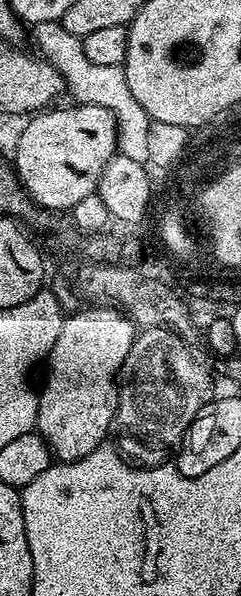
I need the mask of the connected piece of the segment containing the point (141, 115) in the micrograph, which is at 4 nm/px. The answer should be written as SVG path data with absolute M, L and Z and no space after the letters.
M60 20L55 22L39 22L32 26L35 43L39 47L38 54L51 64L64 77L66 90L71 93L76 104L97 104L113 112L117 118L118 152L140 163L149 163L148 136L152 119L146 110L139 105L127 83L122 66L94 64L87 58L83 50L82 38L68 33Z

